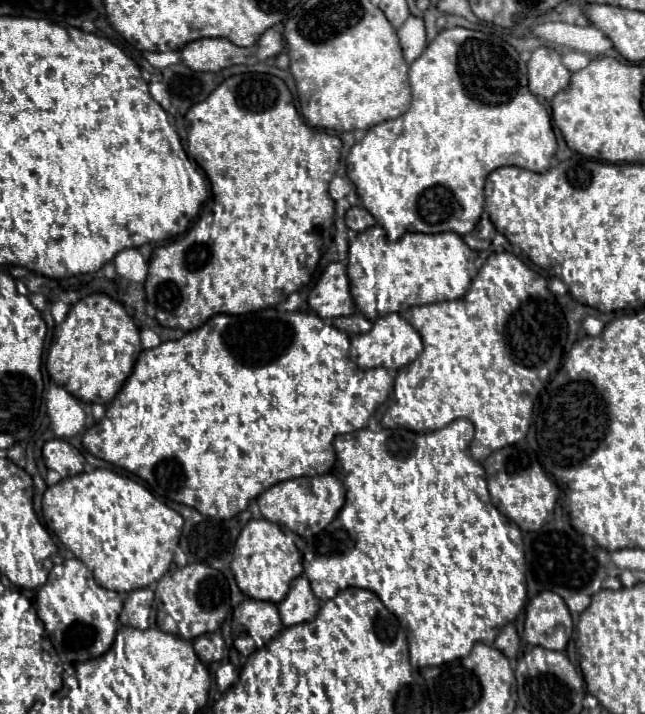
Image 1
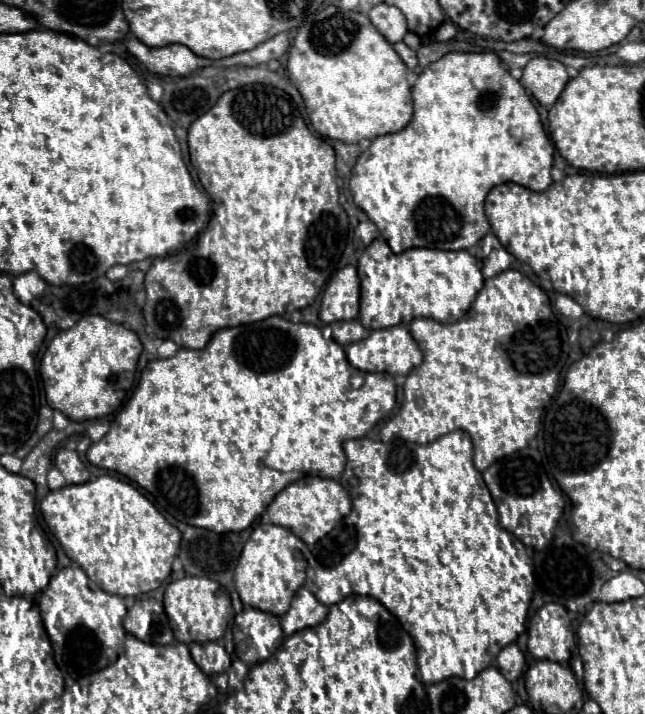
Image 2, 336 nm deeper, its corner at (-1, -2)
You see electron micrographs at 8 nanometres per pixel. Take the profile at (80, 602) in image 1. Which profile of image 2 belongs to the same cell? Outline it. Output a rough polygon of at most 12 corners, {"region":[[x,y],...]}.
{"region":[[81,567],[57,571],[38,607],[71,679],[123,653],[123,597]]}

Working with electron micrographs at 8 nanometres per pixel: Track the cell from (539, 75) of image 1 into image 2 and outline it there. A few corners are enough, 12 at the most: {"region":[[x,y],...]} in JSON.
{"region":[[547,57],[531,59],[521,85],[545,107],[569,81],[565,65]]}

